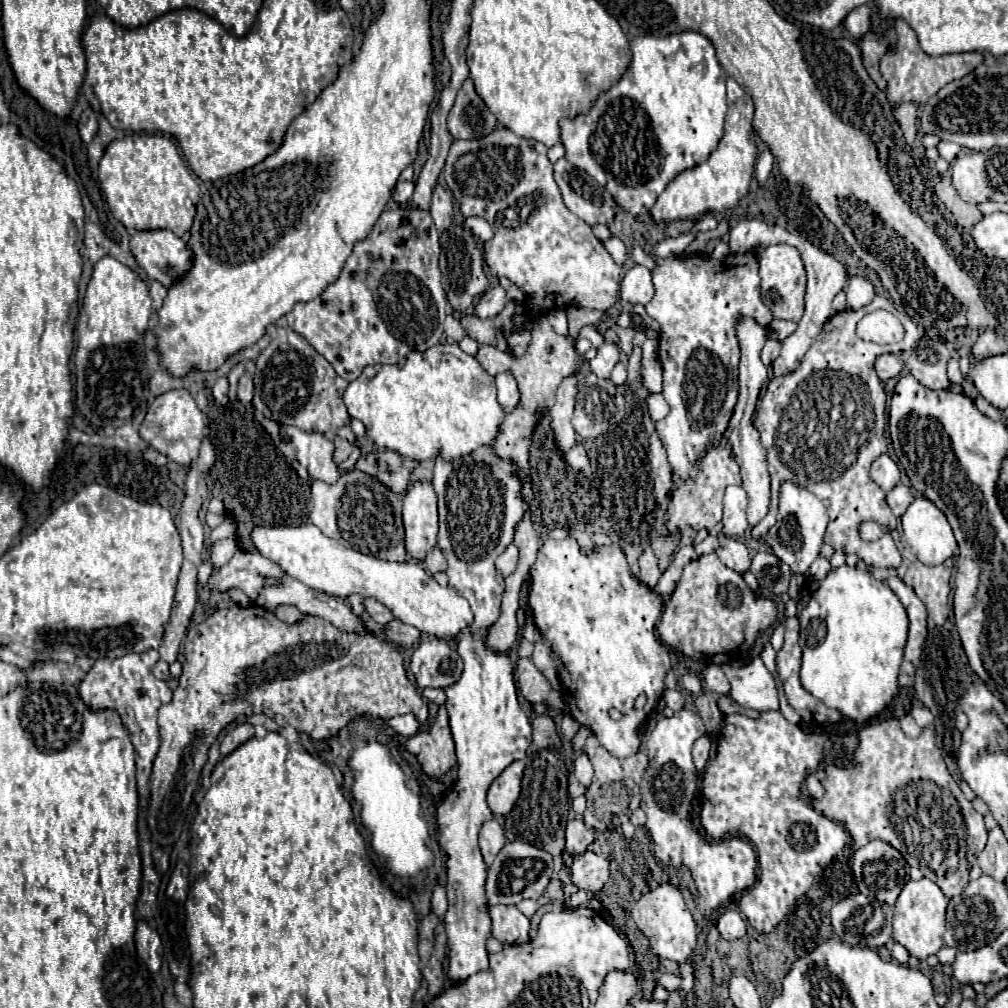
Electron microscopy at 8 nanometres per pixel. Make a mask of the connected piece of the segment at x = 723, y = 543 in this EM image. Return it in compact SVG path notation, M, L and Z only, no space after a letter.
M720 536L720 548L716 550L716 556L720 558L720 562L732 570L736 570L738 574L744 574L750 570L750 552L748 548L734 540L734 538L726 538L726 536Z

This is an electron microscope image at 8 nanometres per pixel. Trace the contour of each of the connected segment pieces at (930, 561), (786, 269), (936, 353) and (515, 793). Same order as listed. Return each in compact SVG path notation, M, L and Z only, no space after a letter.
M920 494L902 516L902 526L914 556L926 566L942 564L956 550L956 538L944 512Z
M788 244L768 246L758 262L762 278L762 302L770 308L774 318L798 322L804 314L804 292L806 292L806 272L798 250Z
M922 338L912 348L906 368L924 386L932 390L946 390L950 386L950 380L946 376L948 360L950 360L950 352L942 342Z
M524 760L512 762L490 786L488 806L494 814L508 814L520 796L520 782L524 772Z

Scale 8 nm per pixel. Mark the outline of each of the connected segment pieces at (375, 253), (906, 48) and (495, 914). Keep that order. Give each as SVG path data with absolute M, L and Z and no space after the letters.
M400 206L386 210L372 232L354 246L338 280L318 298L296 304L286 322L348 382L372 364L404 366L408 352L424 352L444 334L448 300L438 258L438 230L428 210Z
M896 22L896 34L898 34L898 48L890 54L884 54L880 62L880 72L884 80L888 82L886 96L890 104L902 104L902 102L918 102L926 104L944 84L964 78L968 72L972 72L976 66L982 64L984 56L980 52L964 52L964 54L944 54L944 56L928 56L916 40L916 34L912 28L904 22Z
M496 904L490 908L490 916L492 916L492 934L504 946L528 942L530 920L516 906Z

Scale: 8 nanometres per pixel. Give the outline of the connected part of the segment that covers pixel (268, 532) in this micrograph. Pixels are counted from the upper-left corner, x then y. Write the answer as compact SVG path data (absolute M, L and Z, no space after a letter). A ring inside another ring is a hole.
M310 522L296 526L256 526L252 530L252 542L262 556L280 564L288 576L304 582L308 588L326 592L336 598L348 598L350 594L372 596L384 604L396 620L440 640L454 640L456 634L462 628L468 628L474 620L468 600L454 588L440 586L420 564L396 564L366 556L340 544L338 540L324 536Z

